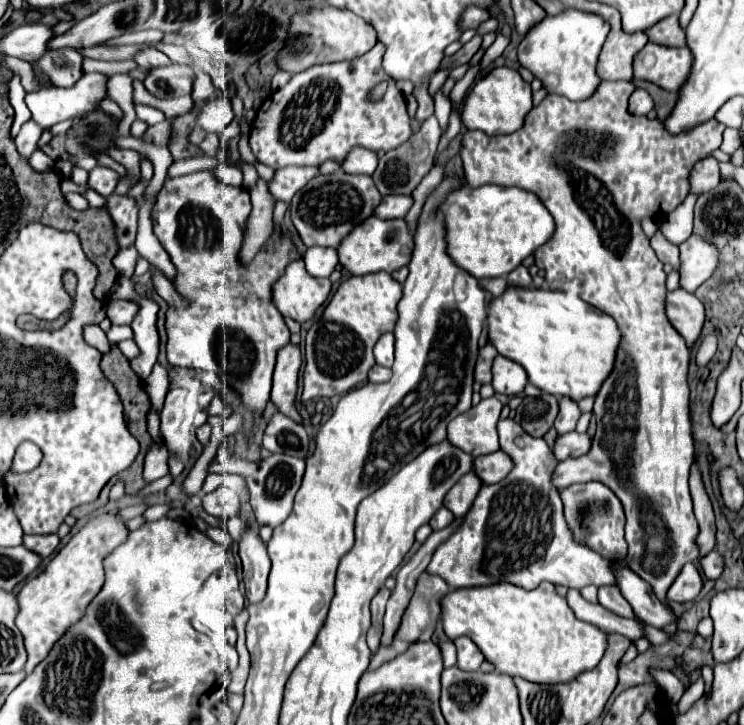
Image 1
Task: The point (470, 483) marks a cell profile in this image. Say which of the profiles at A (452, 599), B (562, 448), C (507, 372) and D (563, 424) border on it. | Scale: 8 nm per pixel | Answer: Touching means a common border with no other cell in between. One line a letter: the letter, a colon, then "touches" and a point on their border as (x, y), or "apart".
A: apart
B: apart
C: apart
D: apart

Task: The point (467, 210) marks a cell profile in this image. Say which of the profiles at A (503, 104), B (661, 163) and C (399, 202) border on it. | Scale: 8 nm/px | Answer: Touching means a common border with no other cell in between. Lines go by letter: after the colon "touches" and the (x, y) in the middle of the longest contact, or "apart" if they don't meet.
A: apart
B: touches (534, 194)
C: apart

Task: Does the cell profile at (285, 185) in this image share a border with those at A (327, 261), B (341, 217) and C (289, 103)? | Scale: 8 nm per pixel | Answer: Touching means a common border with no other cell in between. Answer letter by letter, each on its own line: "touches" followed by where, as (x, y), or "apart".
A: apart
B: touches (303, 186)
C: touches (298, 165)

